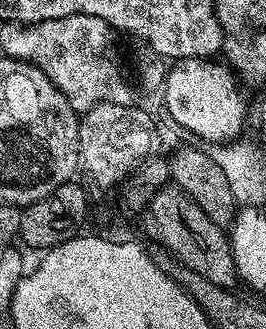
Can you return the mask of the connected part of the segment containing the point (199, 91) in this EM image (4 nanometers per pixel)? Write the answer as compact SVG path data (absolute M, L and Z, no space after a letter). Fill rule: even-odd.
M180 58L165 71L166 110L178 126L199 134L206 142L237 139L246 122L246 94L229 65L208 58ZM222 65L222 66L221 66ZM239 86L239 87L238 87Z

